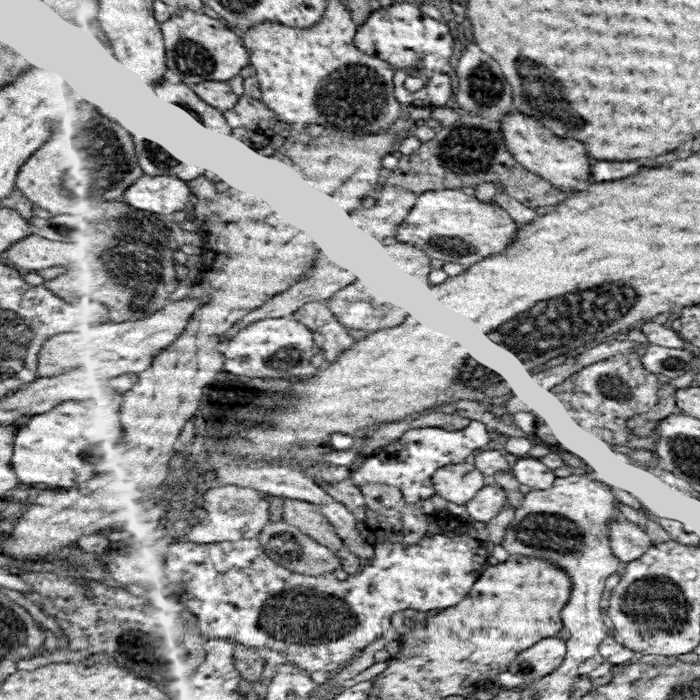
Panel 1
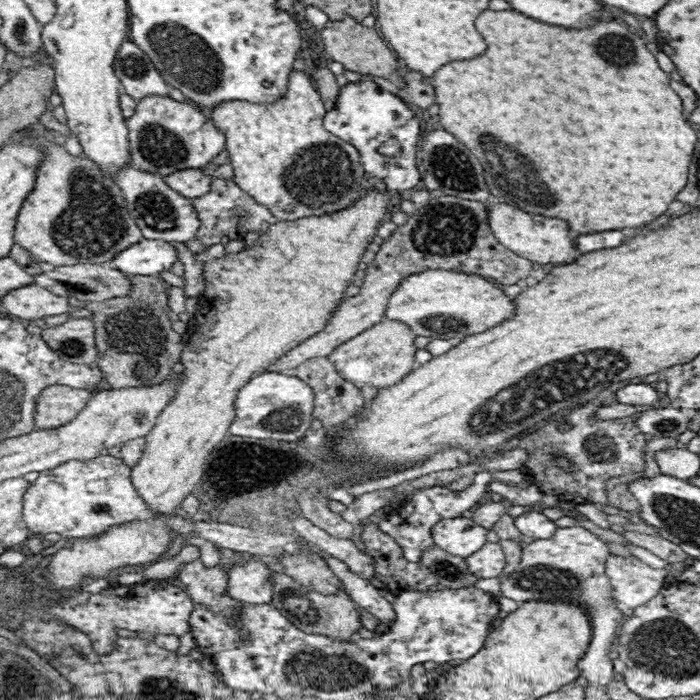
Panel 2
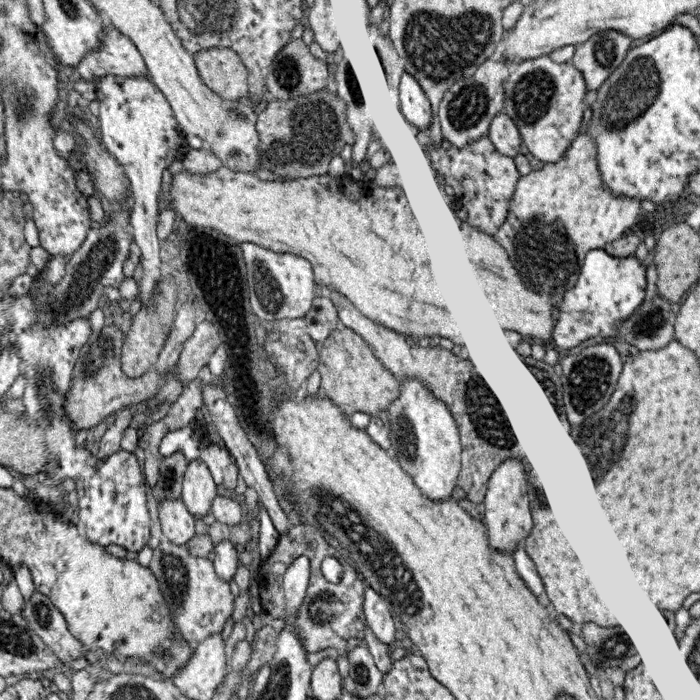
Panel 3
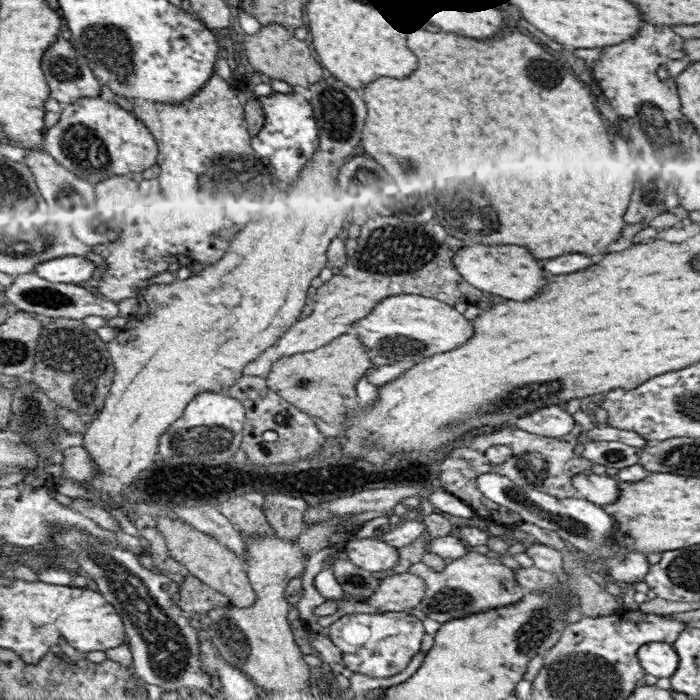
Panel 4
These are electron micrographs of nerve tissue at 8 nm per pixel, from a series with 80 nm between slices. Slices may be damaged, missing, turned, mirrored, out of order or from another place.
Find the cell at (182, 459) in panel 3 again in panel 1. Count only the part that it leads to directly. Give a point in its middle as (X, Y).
(448, 519)

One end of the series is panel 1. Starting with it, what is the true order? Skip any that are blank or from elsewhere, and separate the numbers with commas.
1, 2, 3, 4

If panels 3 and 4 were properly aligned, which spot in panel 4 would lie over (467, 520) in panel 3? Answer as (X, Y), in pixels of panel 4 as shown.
(490, 311)

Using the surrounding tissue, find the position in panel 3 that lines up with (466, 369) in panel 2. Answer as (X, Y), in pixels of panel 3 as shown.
(363, 461)

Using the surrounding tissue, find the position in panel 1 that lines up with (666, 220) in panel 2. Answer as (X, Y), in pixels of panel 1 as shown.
(693, 148)

